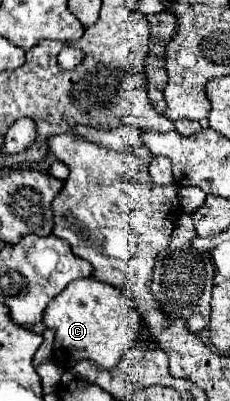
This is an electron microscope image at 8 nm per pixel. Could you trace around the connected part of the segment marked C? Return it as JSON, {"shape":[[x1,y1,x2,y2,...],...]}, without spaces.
{"shape":[[93,278,73,280,65,290,53,298,45,310,45,326,55,328,55,360,69,368,81,360,93,360,103,370,113,370,121,364,121,356,137,346,141,328,141,316,125,294,105,282]]}

